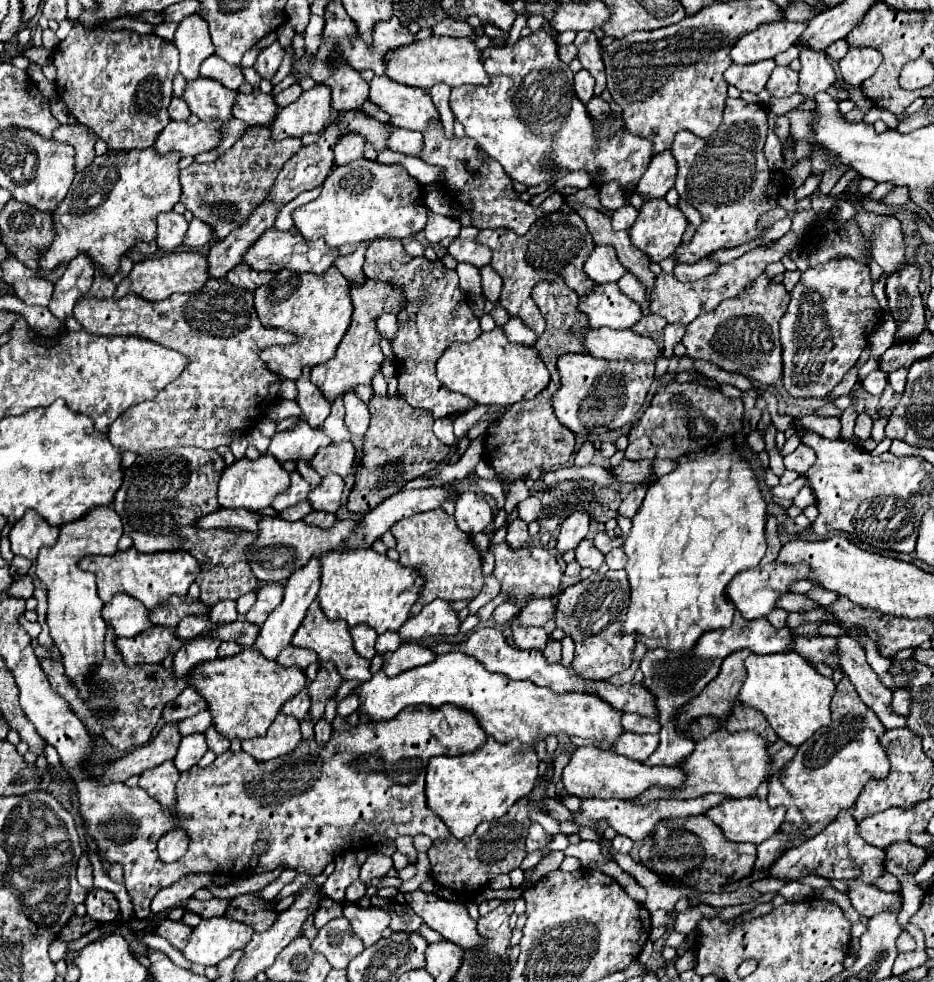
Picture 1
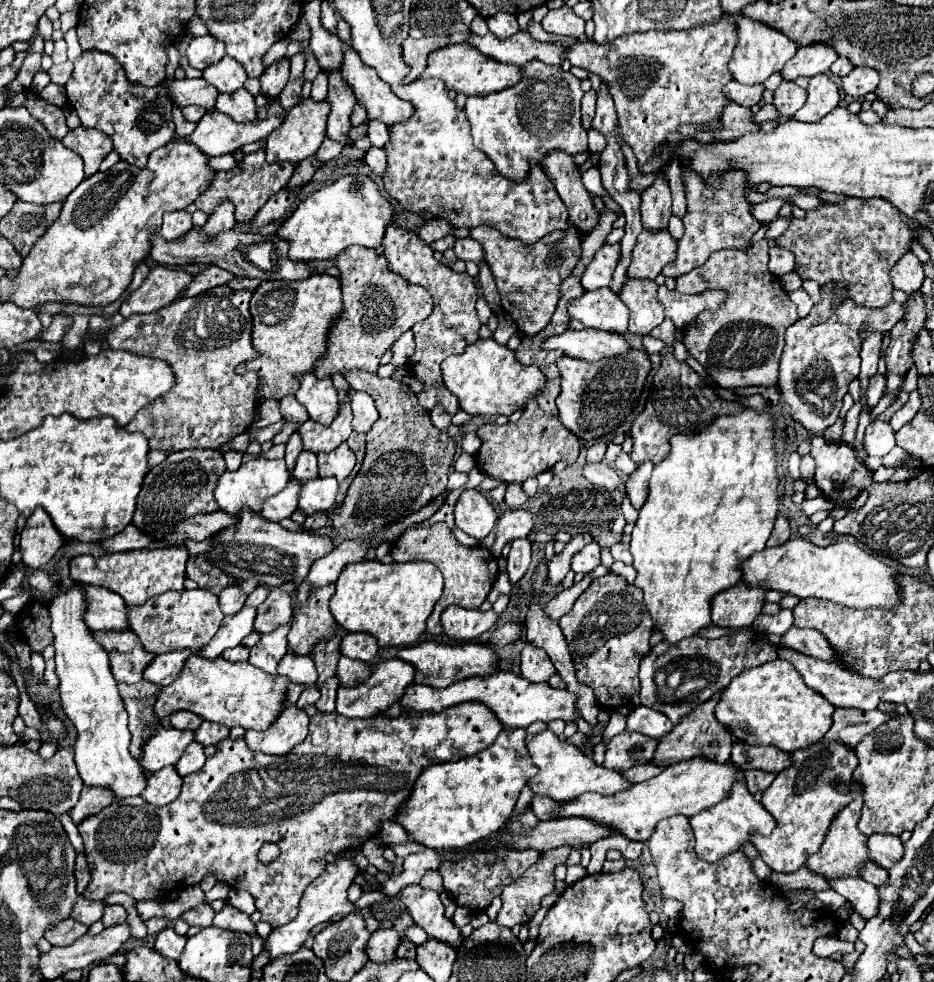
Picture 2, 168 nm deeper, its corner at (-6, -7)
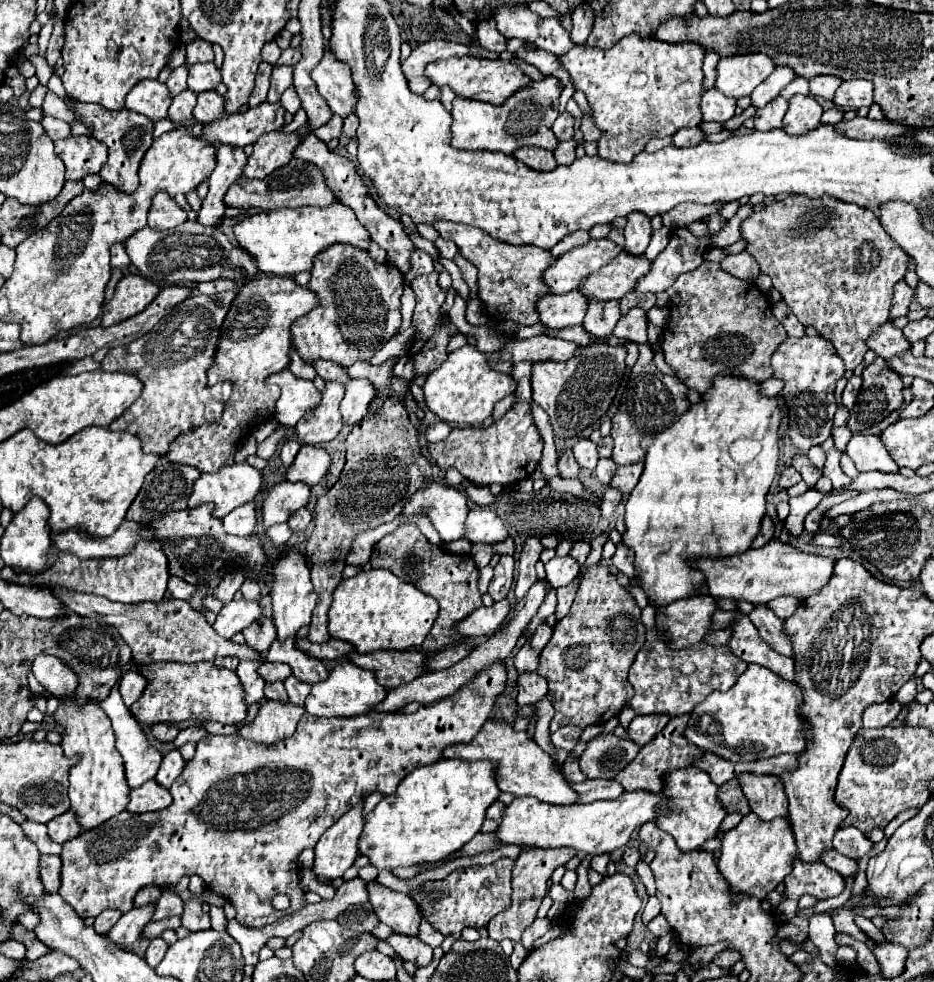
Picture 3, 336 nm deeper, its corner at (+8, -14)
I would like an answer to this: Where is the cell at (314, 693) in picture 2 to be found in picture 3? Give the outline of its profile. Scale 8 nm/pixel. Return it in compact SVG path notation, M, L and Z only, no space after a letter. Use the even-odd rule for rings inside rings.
M290 676L284 680L284 686L286 686L286 692L288 692L288 698L292 704L304 704L306 696L310 694L310 684L306 682L300 682L296 676Z

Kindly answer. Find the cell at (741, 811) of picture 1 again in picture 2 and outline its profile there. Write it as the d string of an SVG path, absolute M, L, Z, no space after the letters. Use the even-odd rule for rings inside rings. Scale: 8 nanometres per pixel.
M744 775L736 777L736 785L732 787L732 795L698 815L690 817L690 825L696 835L696 855L708 863L716 863L724 859L724 855L730 855L732 851L740 851L744 843L750 843L750 837L754 833L758 835L770 835L772 829L776 827L772 815L764 809L762 803L754 799L754 795L746 789Z

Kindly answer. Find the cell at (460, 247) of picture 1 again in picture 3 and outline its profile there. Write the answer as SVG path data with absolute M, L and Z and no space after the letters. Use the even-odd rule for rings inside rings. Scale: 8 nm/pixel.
M438 238L436 242L434 242L434 246L438 248L438 252L440 252L440 256L442 258L454 258L456 254L458 254L458 246L452 242L452 240L444 240L444 238Z

